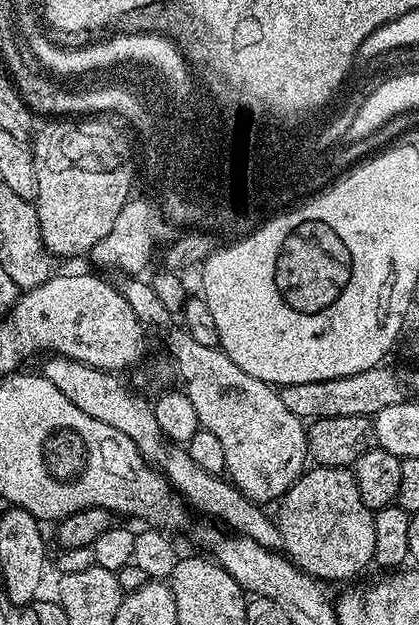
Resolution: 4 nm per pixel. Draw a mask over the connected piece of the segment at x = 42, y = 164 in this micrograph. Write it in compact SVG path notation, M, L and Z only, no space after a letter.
M51 118L46 121L47 124L43 129L38 129L37 135L34 137L33 151L35 153L35 169L37 170L37 198L35 199L35 213L39 215L39 229L41 230L41 238L43 246L51 253L52 257L59 256L79 256L90 253L91 248L97 242L101 242L101 238L105 238L105 234L109 234L109 230L113 227L113 222L117 219L117 214L121 214L121 210L127 205L127 197L124 192L127 190L127 183L130 179L130 164L123 164L123 152L111 152L111 136L107 136L107 140L103 140L103 132L99 132L99 136L87 136L87 132L75 132L75 128L63 128L63 118Z

